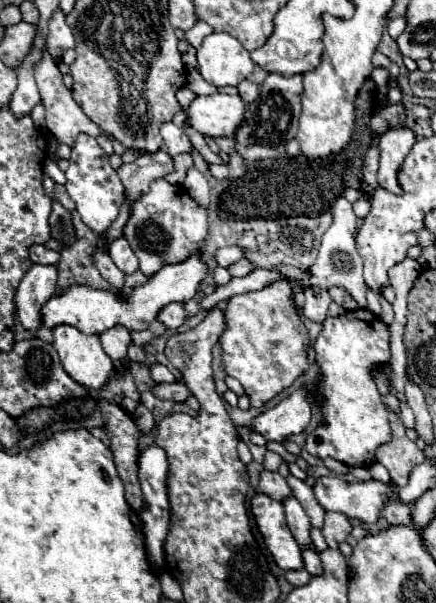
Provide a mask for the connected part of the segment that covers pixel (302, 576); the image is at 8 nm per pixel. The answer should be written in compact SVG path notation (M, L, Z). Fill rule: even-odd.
M304 568L300 570L287 571L285 573L285 579L295 587L307 584L310 578L311 575Z

